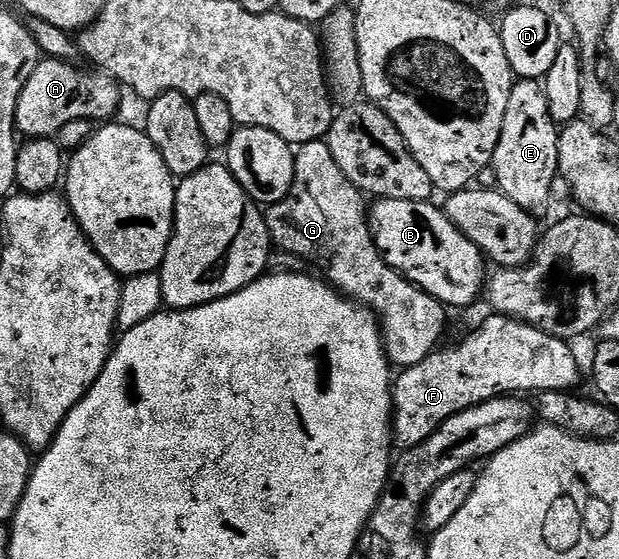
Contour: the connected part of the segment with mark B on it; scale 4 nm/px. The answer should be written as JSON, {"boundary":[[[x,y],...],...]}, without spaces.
{"boundary":[[[380,198],[375,204],[376,206],[372,205],[370,207],[369,221],[373,227],[379,252],[393,269],[398,270],[400,274],[404,274],[409,281],[414,282],[426,294],[431,294],[448,308],[471,306],[478,300],[479,294],[481,298],[485,290],[485,283],[489,278],[488,263],[485,261],[485,256],[477,248],[477,244],[473,244],[473,240],[469,240],[469,236],[462,234],[447,219],[446,213],[440,207],[438,210],[434,206],[434,201],[414,202],[413,200]]]}

